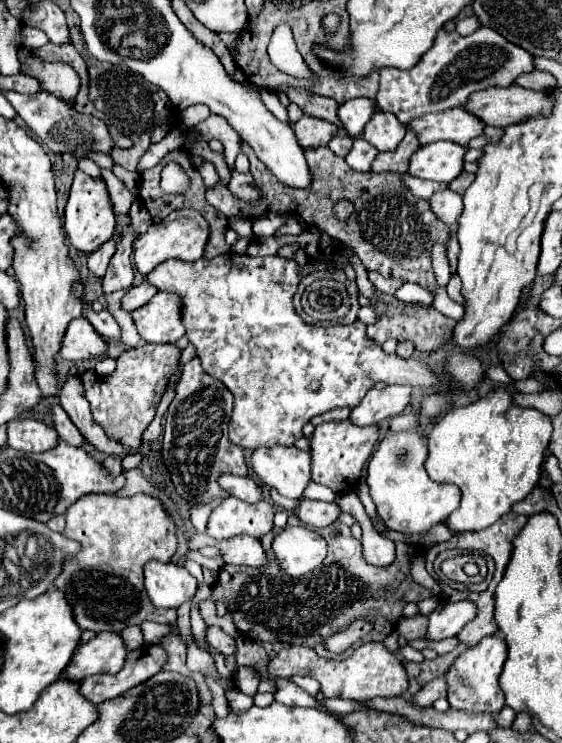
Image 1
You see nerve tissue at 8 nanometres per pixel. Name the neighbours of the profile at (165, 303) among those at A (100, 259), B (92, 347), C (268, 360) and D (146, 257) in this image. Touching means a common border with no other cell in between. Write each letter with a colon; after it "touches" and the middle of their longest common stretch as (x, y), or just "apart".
A: apart
B: apart
C: touches (180, 307)
D: apart

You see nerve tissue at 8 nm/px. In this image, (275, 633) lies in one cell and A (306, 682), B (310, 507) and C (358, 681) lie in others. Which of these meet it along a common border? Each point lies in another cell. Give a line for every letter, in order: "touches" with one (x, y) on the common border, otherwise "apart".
A: apart
B: touches (328, 525)
C: touches (302, 645)

